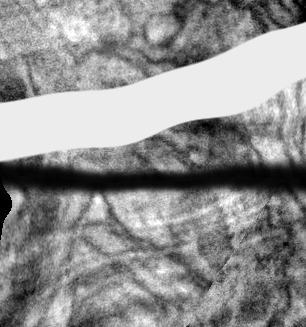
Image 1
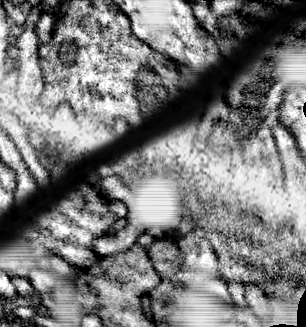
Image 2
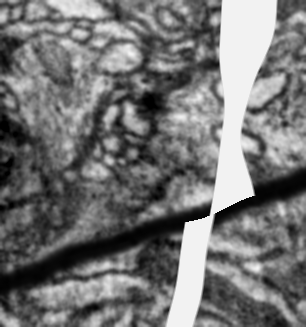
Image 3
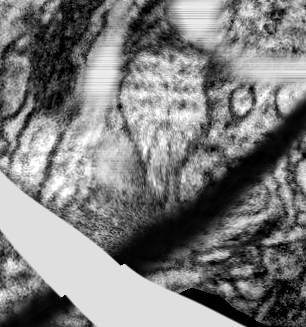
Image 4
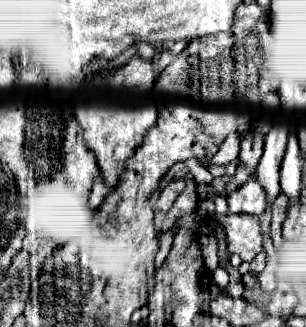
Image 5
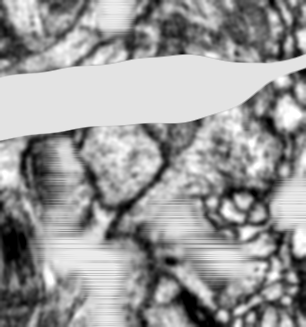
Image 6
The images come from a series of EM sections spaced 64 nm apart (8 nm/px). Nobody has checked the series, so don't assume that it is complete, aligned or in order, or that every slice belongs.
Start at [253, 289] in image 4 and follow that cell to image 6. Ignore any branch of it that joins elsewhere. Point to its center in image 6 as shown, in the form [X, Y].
[270, 319]

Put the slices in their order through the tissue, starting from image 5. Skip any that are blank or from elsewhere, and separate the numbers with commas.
5, 6, 1, 2, 3, 4

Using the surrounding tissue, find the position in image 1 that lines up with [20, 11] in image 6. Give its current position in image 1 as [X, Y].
[57, 295]

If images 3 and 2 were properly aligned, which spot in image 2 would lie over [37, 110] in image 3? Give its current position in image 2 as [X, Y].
[67, 243]

